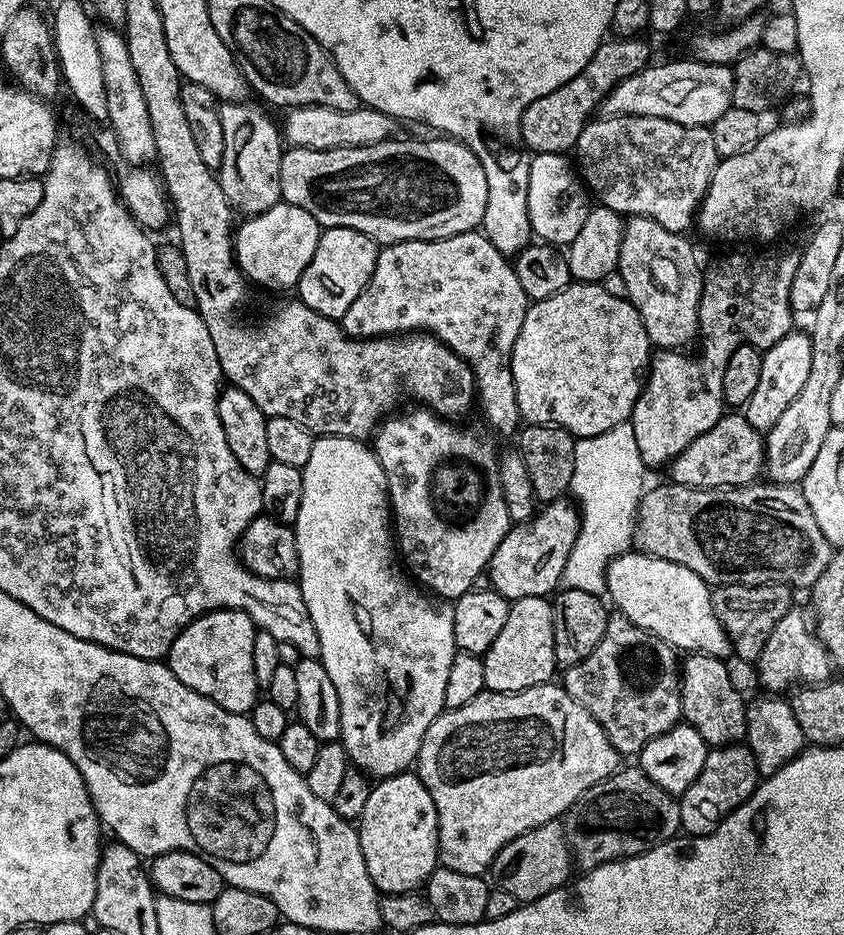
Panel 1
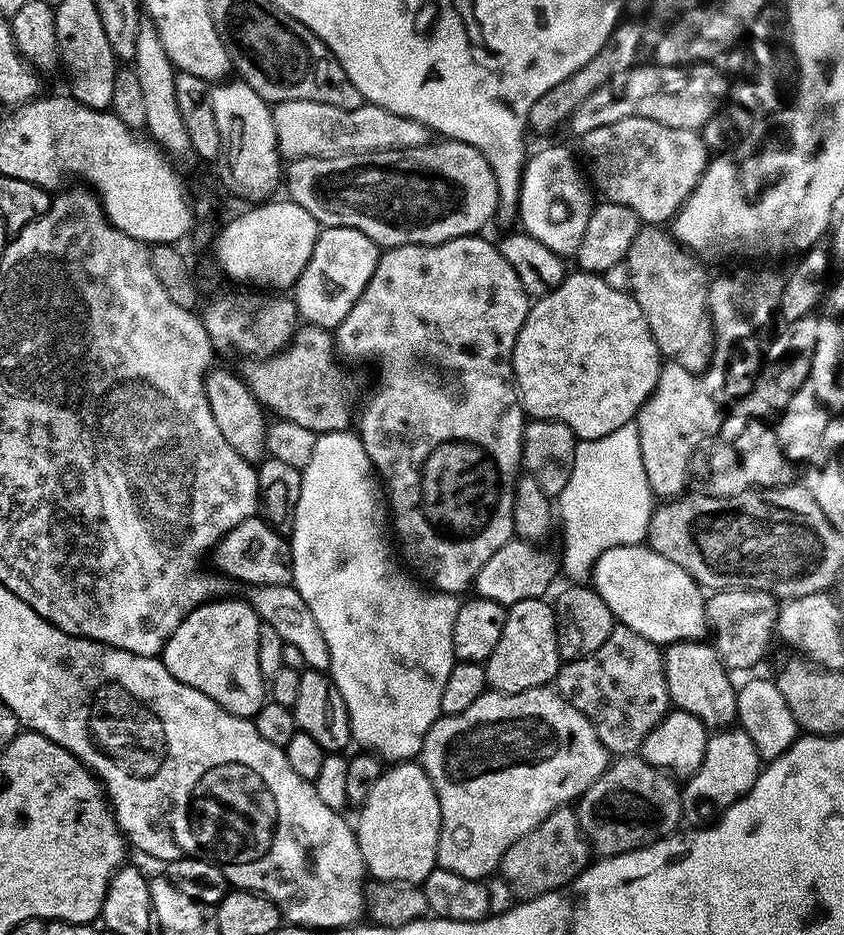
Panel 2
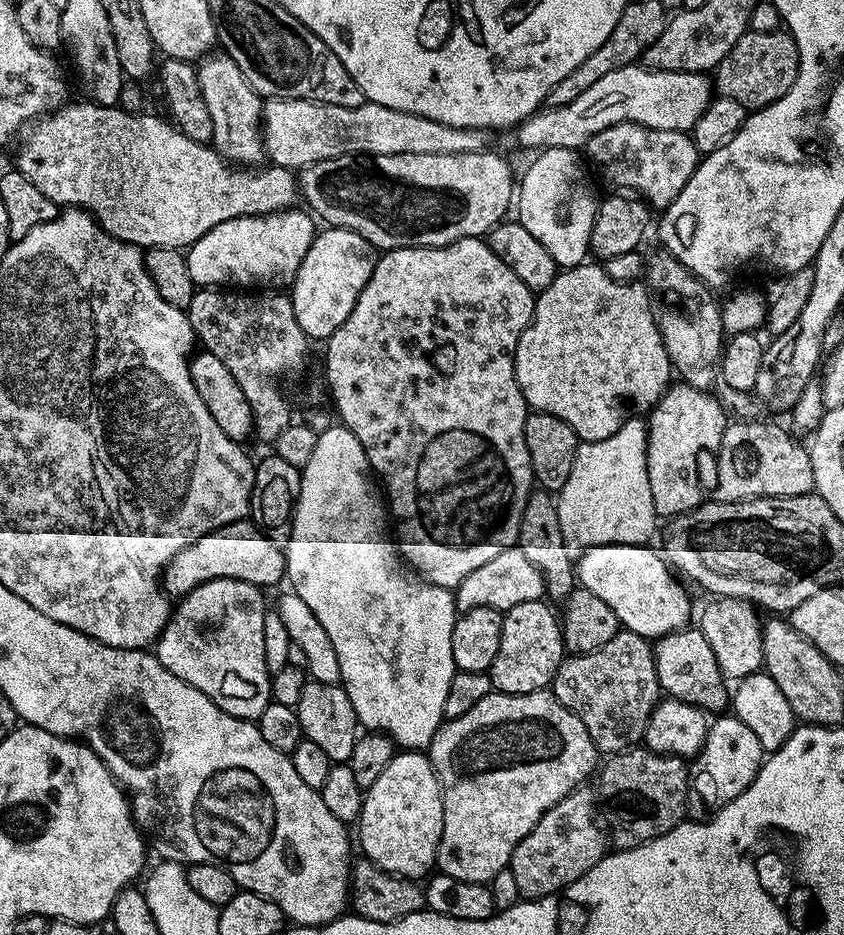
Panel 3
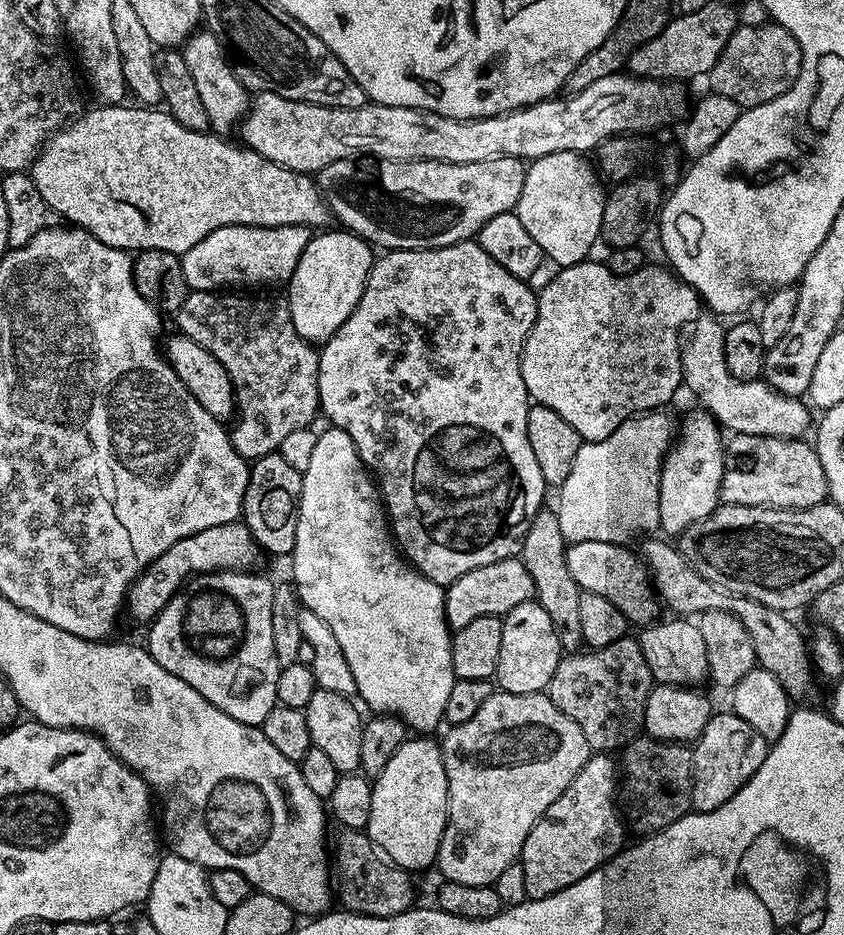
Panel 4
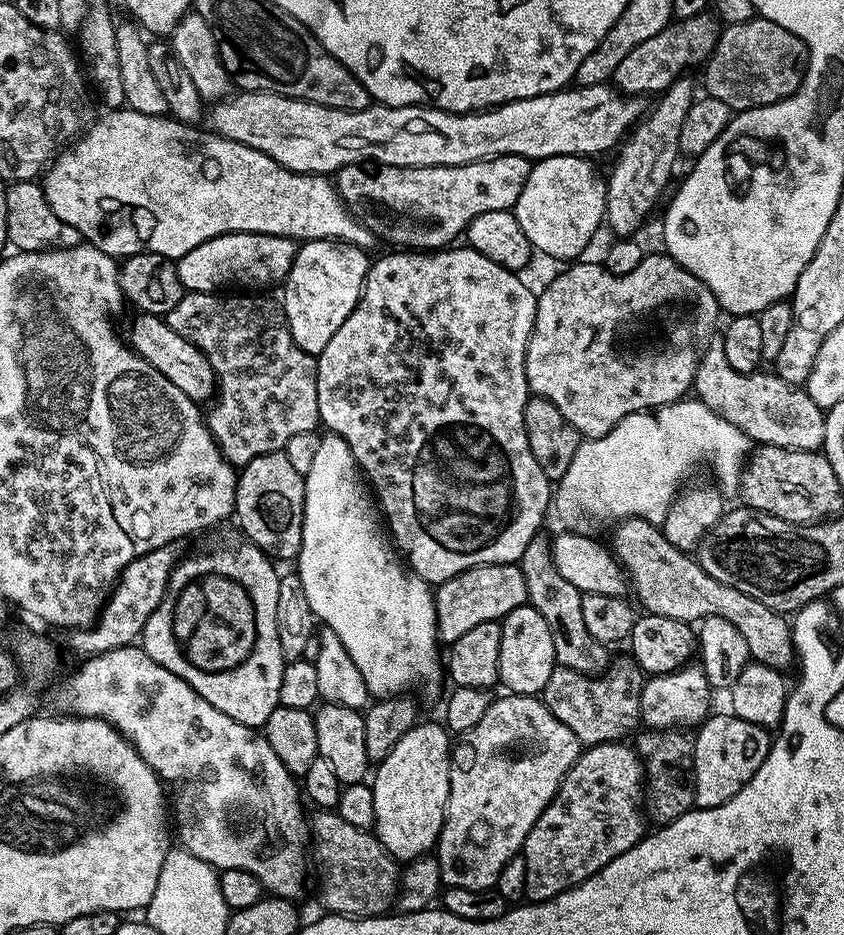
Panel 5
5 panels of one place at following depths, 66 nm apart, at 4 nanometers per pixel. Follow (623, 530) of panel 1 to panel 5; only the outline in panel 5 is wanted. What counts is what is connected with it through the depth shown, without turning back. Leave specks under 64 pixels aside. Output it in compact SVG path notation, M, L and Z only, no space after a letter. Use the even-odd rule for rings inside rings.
M681 398L675 404L664 404L661 408L647 412L635 412L614 430L596 440L585 439L570 462L570 470L558 481L554 488L554 508L560 511L563 527L585 534L593 531L592 524L604 524L607 520L619 522L629 520L631 516L642 518L646 522L663 525L668 507L674 503L674 497L681 491L684 479L707 458L712 463L715 483L721 489L739 489L746 457L750 452L750 441L745 432L722 418L714 410L707 408L699 398Z

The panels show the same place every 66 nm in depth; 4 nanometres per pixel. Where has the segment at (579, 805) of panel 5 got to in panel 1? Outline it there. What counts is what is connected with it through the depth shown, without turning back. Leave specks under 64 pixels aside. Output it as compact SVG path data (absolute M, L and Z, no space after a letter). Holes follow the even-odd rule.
M551 820L542 826L534 826L534 830L526 830L526 834L502 846L494 858L490 876L495 887L506 890L506 894L514 894L516 901L534 902L565 887L573 875L571 872L574 872L574 861L572 851L568 849L563 823Z

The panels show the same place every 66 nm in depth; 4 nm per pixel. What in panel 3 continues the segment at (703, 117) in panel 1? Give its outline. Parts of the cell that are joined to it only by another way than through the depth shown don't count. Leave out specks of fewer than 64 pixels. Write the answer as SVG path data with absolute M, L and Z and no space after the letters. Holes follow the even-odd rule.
M639 63L627 64L598 78L598 82L594 82L590 90L578 94L574 102L561 108L545 107L533 111L515 129L514 135L524 148L543 150L564 147L580 150L590 138L594 138L594 134L619 124L641 124L654 130L691 133L712 99L714 84L705 73L663 72L657 68L643 67Z

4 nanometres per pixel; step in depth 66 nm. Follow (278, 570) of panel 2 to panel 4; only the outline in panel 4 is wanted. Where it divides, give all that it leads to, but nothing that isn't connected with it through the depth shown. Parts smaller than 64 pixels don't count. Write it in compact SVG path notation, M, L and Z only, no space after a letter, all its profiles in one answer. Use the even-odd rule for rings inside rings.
M243 522L235 524L223 524L222 526L210 526L210 530L198 530L198 534L190 534L190 538L178 538L170 550L158 554L154 562L150 562L138 574L138 578L128 587L126 597L126 612L133 616L138 623L147 625L156 619L156 615L170 602L175 592L180 591L193 576L202 572L247 572L257 567L256 563L262 557L262 549L259 542L250 534L250 530Z

